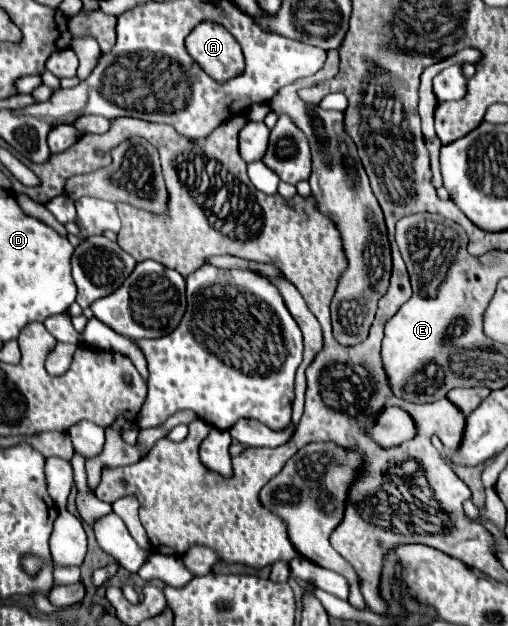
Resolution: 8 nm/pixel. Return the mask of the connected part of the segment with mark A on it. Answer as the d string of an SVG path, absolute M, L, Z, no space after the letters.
M198 24L186 38L186 48L216 82L226 82L244 70L244 56L238 42L220 24Z

